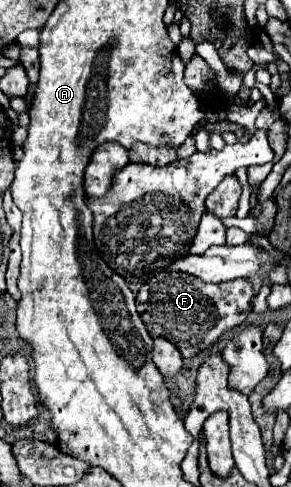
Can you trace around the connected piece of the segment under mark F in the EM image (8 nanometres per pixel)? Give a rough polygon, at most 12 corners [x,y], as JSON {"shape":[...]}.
{"shape":[[158,273],[136,295],[182,357],[246,321],[248,279]]}

